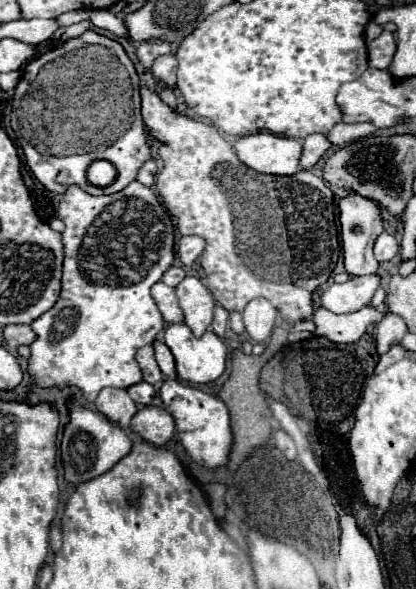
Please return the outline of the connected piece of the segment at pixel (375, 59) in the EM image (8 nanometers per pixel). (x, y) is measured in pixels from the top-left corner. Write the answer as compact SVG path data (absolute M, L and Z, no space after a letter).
M382 32L376 40L368 42L368 62L374 68L380 70L390 68L394 54L396 54L396 42L392 32Z

